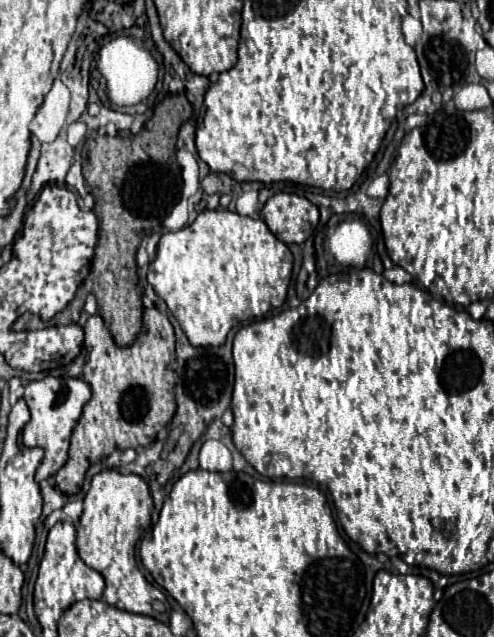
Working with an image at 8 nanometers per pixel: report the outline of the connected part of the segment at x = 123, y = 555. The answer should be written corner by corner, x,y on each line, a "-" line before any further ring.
118,470
98,472
84,497
84,508
76,530
76,548
80,558
106,580
102,600
110,606
136,614
152,614
150,584
136,566
136,542
151,526
149,514
152,503
148,491
147,481
138,474
120,474

